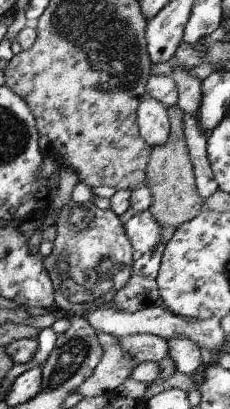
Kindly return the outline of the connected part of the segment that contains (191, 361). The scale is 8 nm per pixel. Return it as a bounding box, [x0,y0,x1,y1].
[167,335,203,375]

